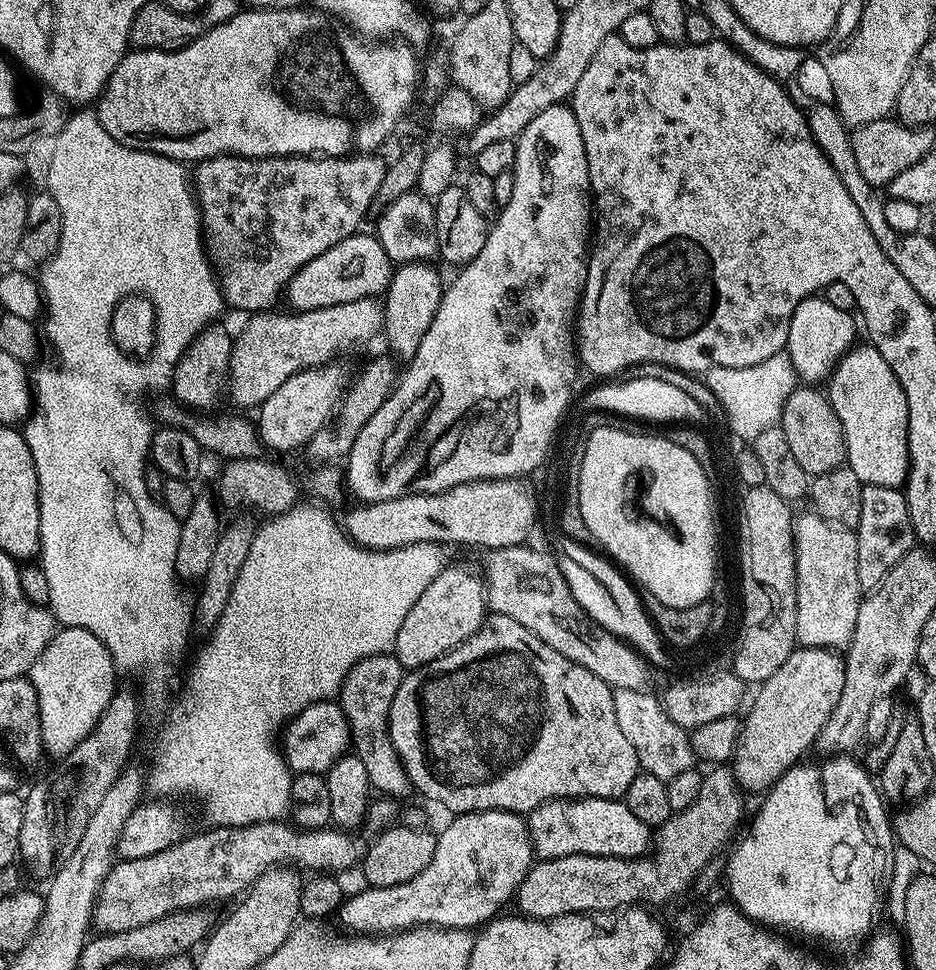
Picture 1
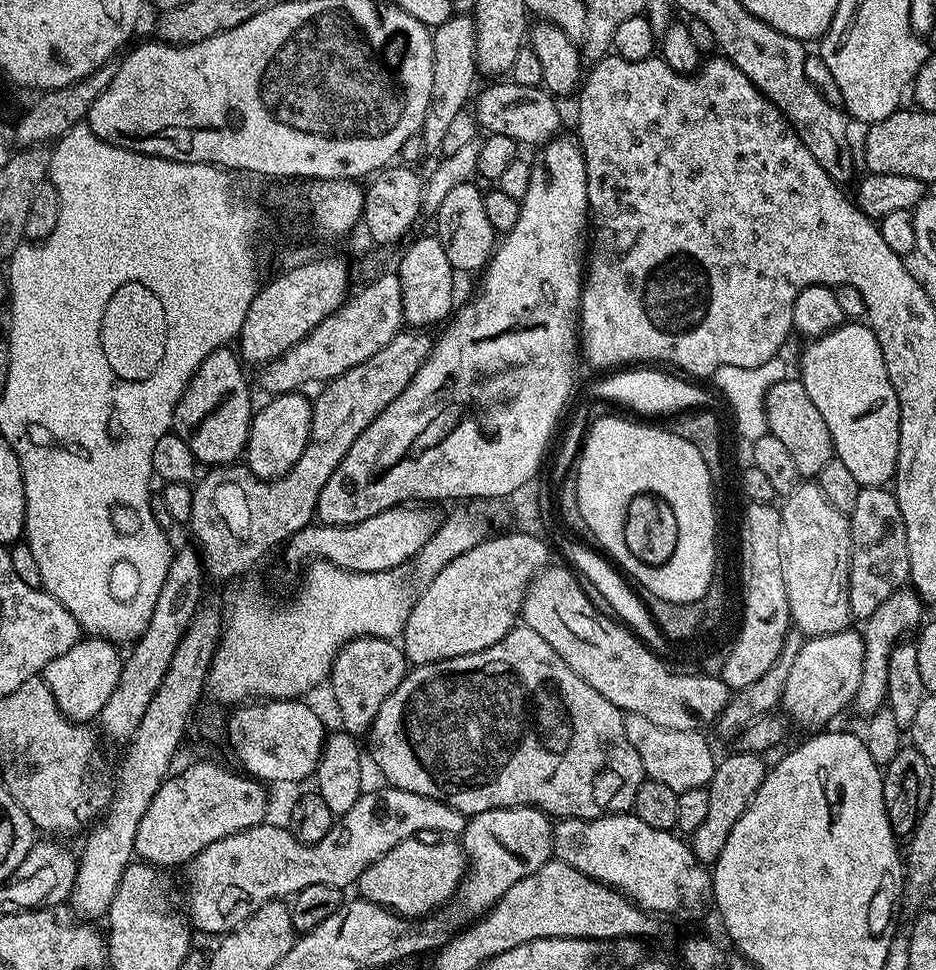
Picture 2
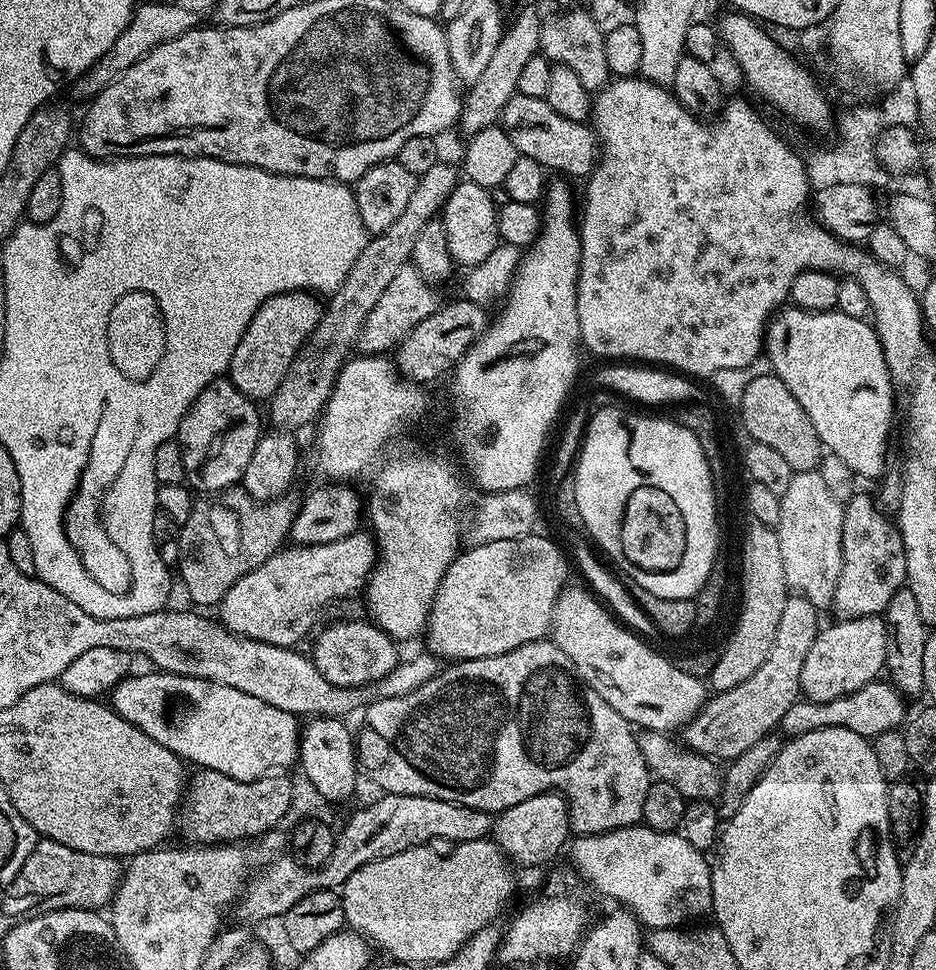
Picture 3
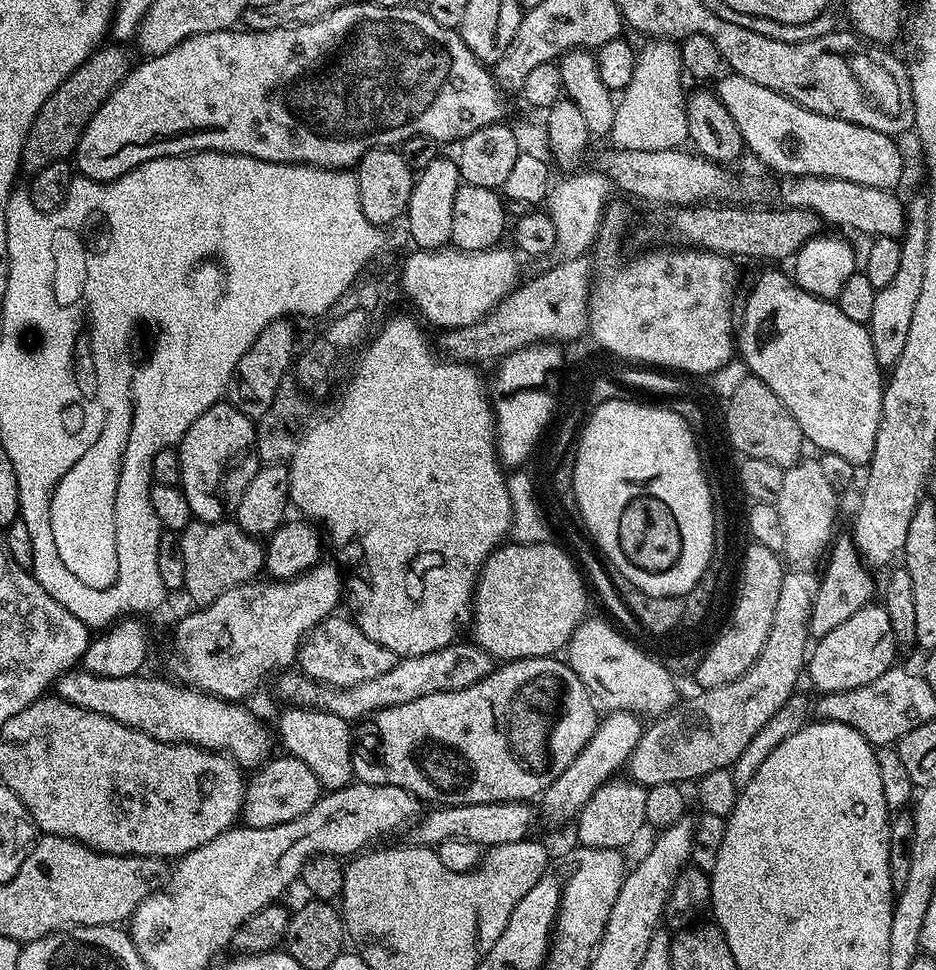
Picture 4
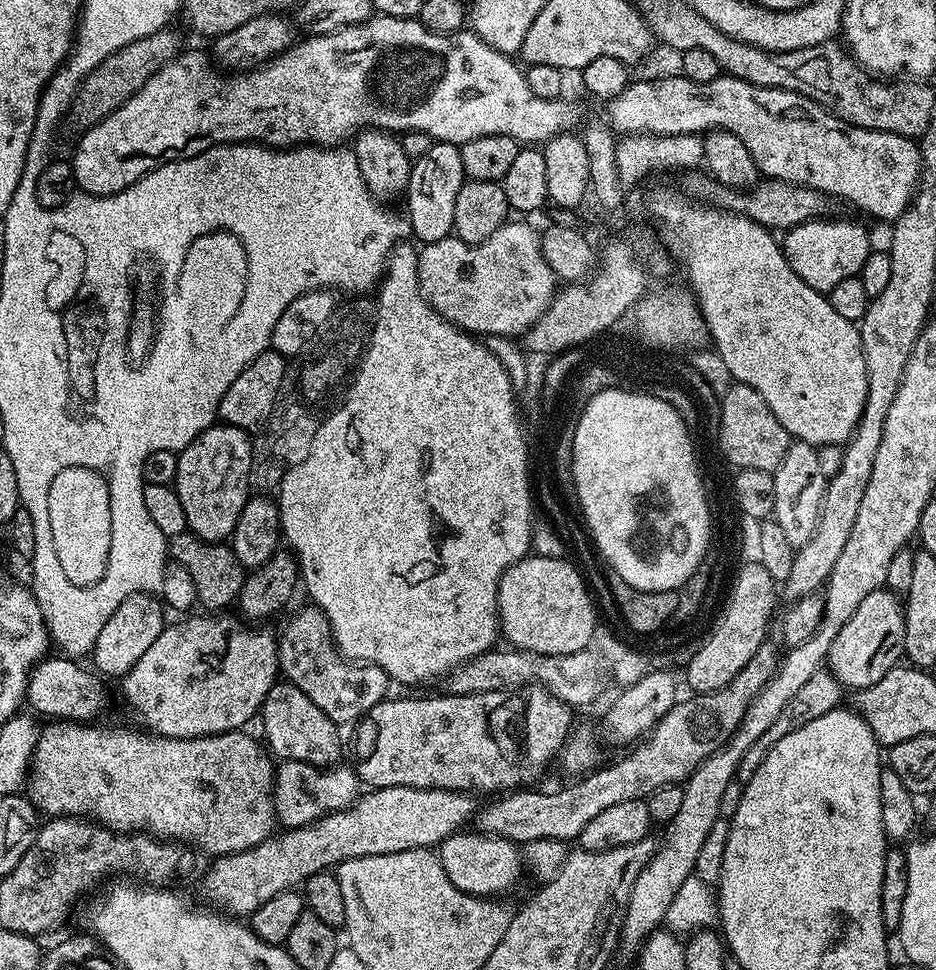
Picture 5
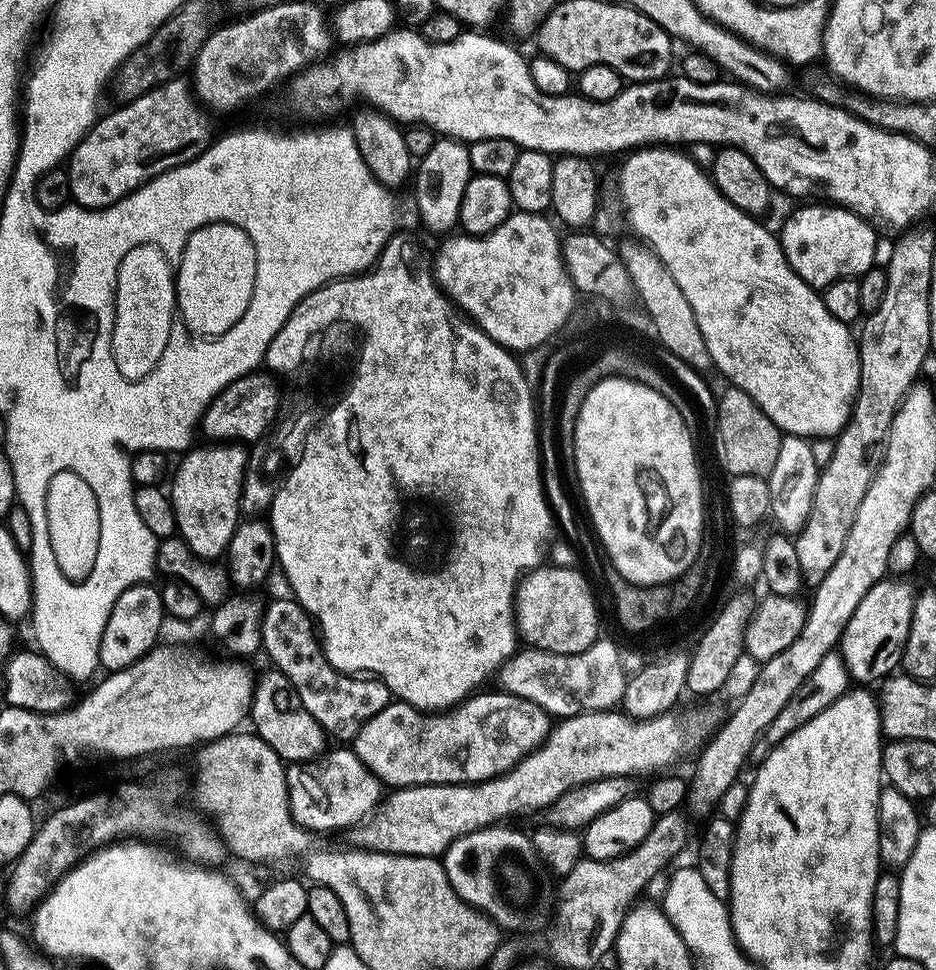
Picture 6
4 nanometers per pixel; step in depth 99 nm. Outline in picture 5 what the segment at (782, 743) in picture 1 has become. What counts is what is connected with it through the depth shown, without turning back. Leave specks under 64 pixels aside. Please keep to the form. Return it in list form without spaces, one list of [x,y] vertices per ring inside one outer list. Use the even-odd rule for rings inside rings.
[[[879,588],[876,592],[866,594],[862,606],[854,610],[854,618],[838,630],[838,638],[830,646],[830,654],[826,661],[827,671],[845,689],[855,690],[874,686],[882,674],[897,667],[901,663],[904,650],[904,609],[897,593],[887,588]]]

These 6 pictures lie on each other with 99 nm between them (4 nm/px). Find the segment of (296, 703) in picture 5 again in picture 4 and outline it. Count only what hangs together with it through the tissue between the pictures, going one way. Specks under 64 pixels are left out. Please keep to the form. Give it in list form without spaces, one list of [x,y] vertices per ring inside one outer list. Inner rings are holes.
[[[288,706],[280,716],[280,740],[285,744],[287,755],[296,756],[318,778],[321,789],[335,790],[353,783],[352,746],[354,732],[349,721],[338,718],[338,714],[321,712],[315,708]]]

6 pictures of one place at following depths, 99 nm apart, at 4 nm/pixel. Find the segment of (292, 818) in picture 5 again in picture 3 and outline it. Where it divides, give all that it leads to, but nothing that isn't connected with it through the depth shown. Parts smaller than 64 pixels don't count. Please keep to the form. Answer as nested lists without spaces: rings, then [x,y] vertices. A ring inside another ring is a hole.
[[[199,769],[189,779],[184,800],[185,806],[180,816],[180,828],[192,840],[201,844],[231,844],[233,842],[248,842],[253,838],[259,838],[266,832],[281,827],[284,815],[292,808],[292,784],[284,774],[269,774],[251,780],[250,782],[238,782],[232,776],[218,774],[214,770]]]

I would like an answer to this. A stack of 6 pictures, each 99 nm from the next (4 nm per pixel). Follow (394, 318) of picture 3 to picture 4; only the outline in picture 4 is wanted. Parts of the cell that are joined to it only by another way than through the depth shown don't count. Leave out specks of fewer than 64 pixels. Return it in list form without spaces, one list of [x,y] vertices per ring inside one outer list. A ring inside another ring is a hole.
[[[451,246],[412,250],[404,260],[404,269],[400,272],[400,284],[404,287],[405,294],[412,299],[413,306],[436,327],[436,330],[470,326],[481,320],[488,312],[493,312],[517,287],[516,278],[520,274],[521,257],[511,247],[510,249],[504,247],[497,246],[477,252],[464,252],[460,248]]]

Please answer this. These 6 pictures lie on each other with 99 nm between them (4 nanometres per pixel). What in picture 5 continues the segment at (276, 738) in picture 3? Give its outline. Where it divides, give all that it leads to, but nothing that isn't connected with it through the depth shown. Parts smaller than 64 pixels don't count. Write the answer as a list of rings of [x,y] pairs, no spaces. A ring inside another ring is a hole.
[[[52,654],[41,660],[28,675],[27,707],[32,707],[33,713],[41,712],[48,716],[44,718],[55,718],[60,722],[88,722],[96,718],[92,716],[98,715],[108,704],[105,681],[95,671],[87,672],[80,664],[83,663],[63,654]]]

